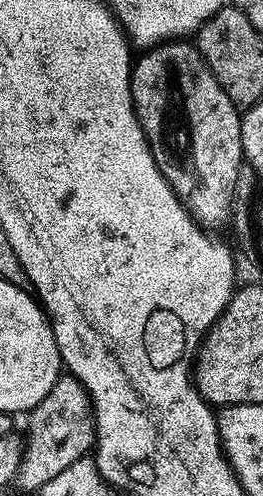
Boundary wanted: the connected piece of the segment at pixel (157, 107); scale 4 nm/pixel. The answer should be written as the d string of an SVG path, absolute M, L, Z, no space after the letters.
M175 39L160 45L147 48L142 58L133 62L130 70L130 90L132 91L132 99L134 100L134 110L138 116L138 121L142 124L144 135L150 144L152 155L156 159L156 167L160 167L160 171L164 175L169 185L174 188L175 195L182 201L182 206L193 215L195 221L203 227L211 227L210 225L224 226L231 220L231 209L236 198L236 192L240 185L239 169L244 164L242 155L242 118L240 116L239 106L232 103L232 99L228 99L228 95L224 91L224 87L220 87L220 83L216 79L216 75L212 75L212 71L206 66L206 61L198 52L197 44L191 43L186 39Z

